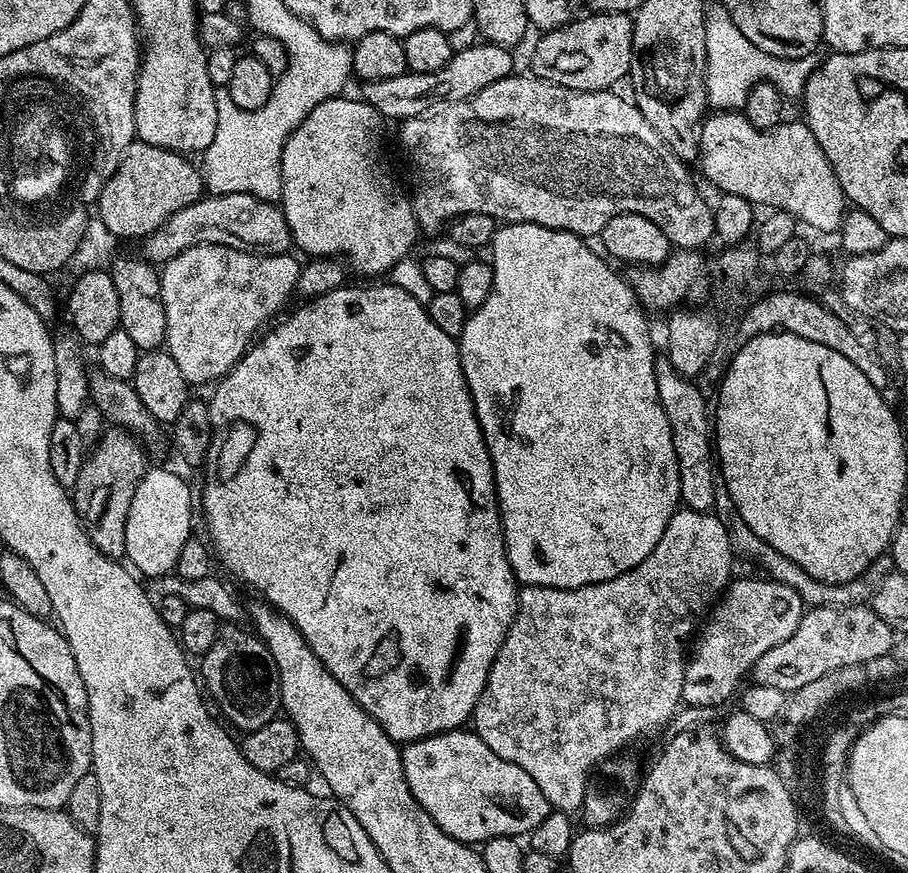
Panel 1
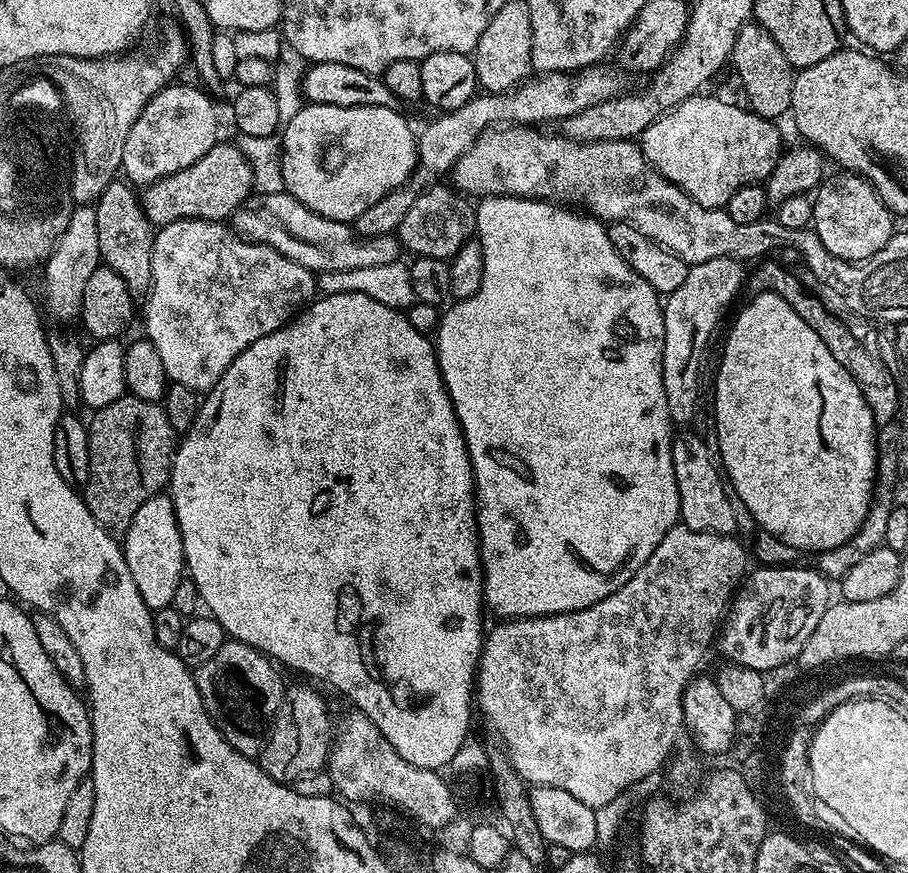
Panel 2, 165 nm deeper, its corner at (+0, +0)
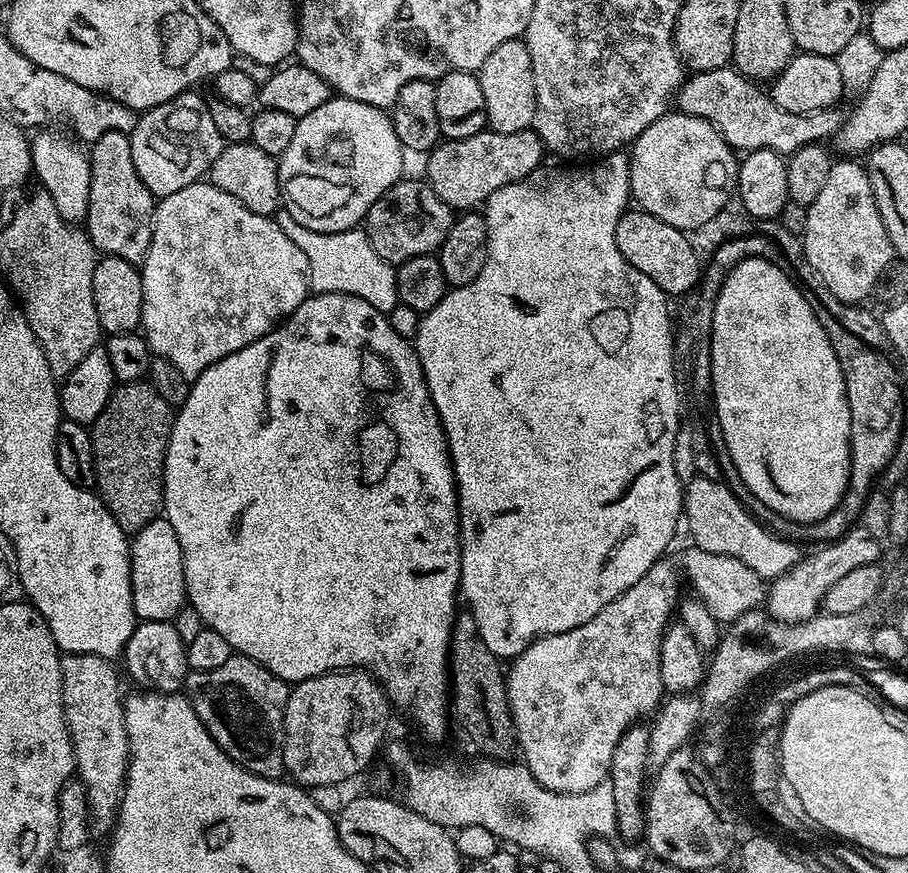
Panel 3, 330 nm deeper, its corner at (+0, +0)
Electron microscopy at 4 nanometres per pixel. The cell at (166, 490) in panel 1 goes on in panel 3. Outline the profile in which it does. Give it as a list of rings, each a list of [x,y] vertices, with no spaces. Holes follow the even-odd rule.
[[[166,518],[150,521],[141,532],[135,533],[130,544],[132,557],[132,601],[140,620],[175,621],[186,604],[184,587],[184,555],[174,534],[174,526]]]

